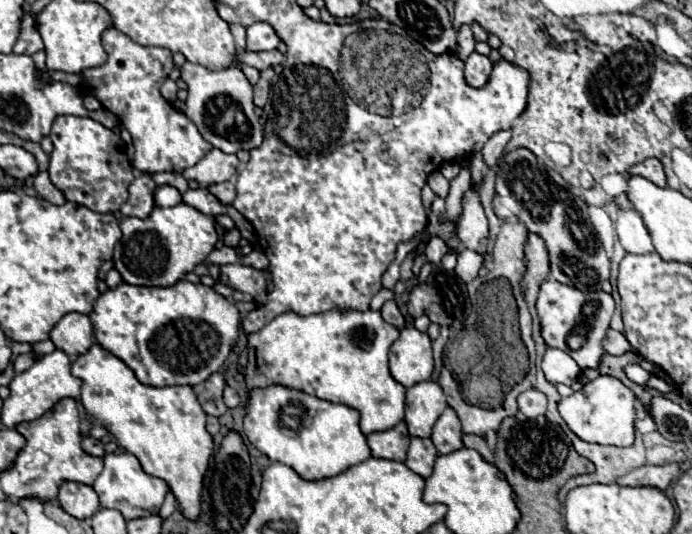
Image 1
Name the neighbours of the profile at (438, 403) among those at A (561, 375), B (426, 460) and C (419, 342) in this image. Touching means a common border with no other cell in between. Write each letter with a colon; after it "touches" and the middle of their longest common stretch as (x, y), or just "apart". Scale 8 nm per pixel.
A: apart
B: touches (420, 437)
C: touches (418, 383)

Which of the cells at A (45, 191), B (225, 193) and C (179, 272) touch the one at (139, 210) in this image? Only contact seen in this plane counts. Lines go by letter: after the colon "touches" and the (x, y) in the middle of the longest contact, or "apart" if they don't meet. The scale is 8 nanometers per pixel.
A: apart
B: apart
C: touches (140, 217)

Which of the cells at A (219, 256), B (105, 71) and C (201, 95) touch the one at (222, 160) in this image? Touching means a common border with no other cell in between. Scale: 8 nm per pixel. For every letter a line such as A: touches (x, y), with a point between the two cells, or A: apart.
A: apart
B: touches (198, 161)
C: touches (223, 151)

